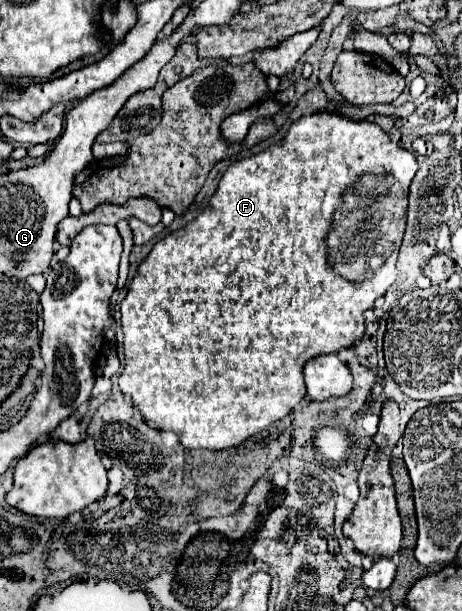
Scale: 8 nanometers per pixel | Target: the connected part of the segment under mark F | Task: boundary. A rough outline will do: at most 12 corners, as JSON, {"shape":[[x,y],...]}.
{"shape":[[304,116],[234,162],[122,300],[120,390],[234,448],[364,336],[324,232],[378,124]]}

